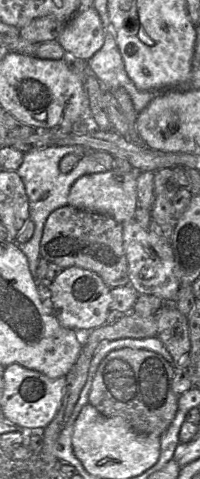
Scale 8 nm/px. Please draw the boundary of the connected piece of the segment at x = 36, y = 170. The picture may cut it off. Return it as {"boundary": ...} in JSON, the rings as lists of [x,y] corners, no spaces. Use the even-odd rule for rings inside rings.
{"boundary":[[[58,145],[58,146],[52,146],[48,147],[46,149],[41,149],[41,150],[35,150],[35,151],[30,151],[27,153],[24,153],[23,156],[23,161],[20,167],[16,170],[20,178],[22,179],[24,186],[25,186],[25,191],[29,199],[29,207],[30,207],[30,218],[34,224],[35,224],[35,230],[33,233],[32,238],[24,243],[20,244],[19,248],[20,250],[26,255],[29,263],[29,270],[30,273],[34,279],[34,281],[37,284],[37,289],[38,289],[38,282],[39,277],[37,275],[37,266],[39,259],[41,258],[40,255],[40,242],[43,236],[43,229],[45,222],[48,218],[48,216],[56,209],[68,205],[68,195],[71,189],[71,186],[73,183],[79,179],[80,177],[87,175],[87,174],[93,174],[93,173],[100,173],[100,172],[105,172],[106,169],[105,167],[100,167],[99,163],[94,159],[93,156],[91,156],[90,151],[87,151],[84,156],[77,162],[76,166],[69,171],[68,173],[62,173],[59,170],[59,163],[63,157],[65,157],[68,154],[74,153],[76,148],[76,145]]]}

